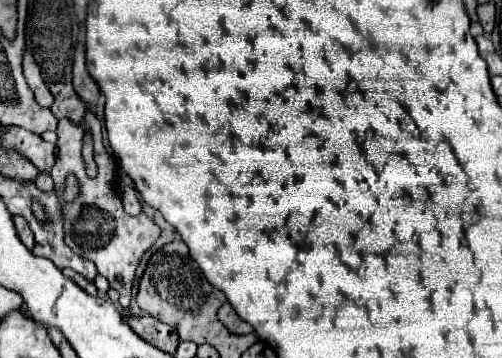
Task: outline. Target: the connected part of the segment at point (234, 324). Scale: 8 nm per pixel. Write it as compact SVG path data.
M229 303L221 305L221 309L217 311L217 317L219 321L231 331L231 333L237 333L237 335L245 335L245 333L253 333L253 327L249 323L245 323L243 319L239 319L239 315L231 309Z

